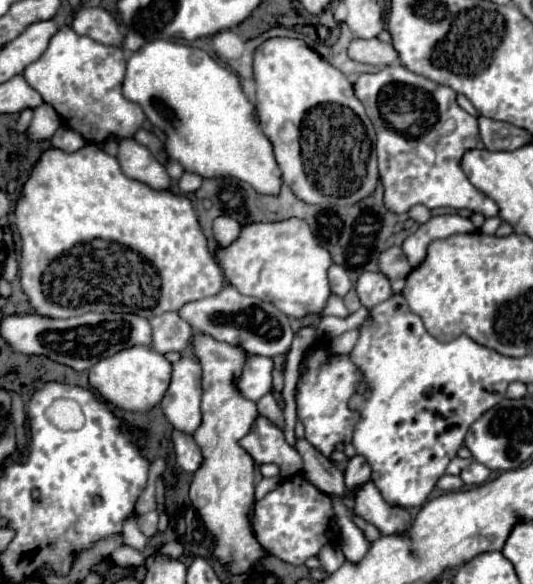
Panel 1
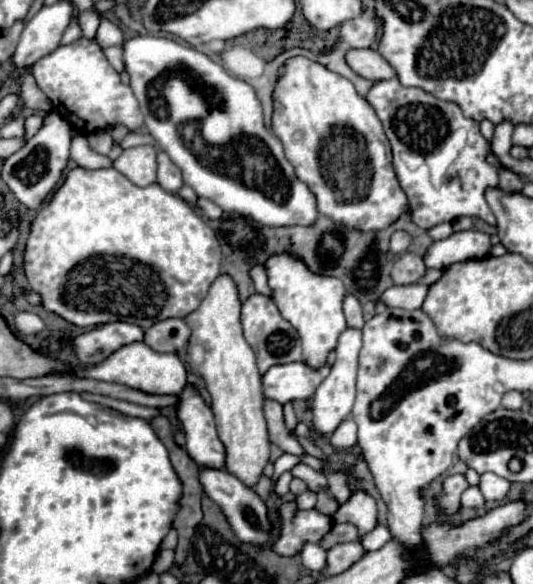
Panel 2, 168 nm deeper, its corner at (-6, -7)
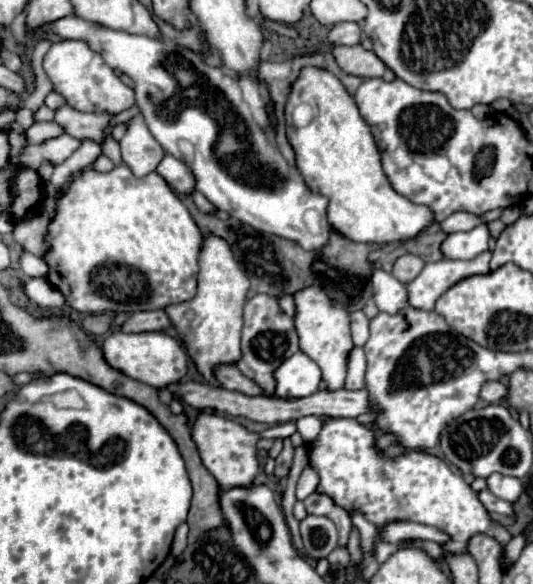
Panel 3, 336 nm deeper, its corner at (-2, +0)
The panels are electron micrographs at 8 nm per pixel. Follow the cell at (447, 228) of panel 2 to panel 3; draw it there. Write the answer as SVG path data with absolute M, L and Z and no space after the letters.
M490 210L490 212L484 212L484 214L470 214L470 212L454 212L452 216L448 216L444 222L440 222L442 230L446 234L452 234L452 232L462 232L462 230L472 230L484 222L492 222L492 220L498 220L502 214L502 210Z

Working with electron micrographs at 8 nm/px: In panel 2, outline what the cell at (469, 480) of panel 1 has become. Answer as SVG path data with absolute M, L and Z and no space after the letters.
M482 473L478 487L480 487L484 499L488 499L488 501L500 501L500 499L504 499L504 495L510 489L510 481L502 479L502 477L494 475L494 473Z

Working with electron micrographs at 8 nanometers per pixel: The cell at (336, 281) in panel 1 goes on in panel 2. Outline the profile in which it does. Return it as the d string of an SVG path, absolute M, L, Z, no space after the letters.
M346 295L344 297L344 315L346 315L346 321L350 327L362 327L364 325L364 319L362 319L362 309L360 309L360 303L358 299L354 299L354 295Z

